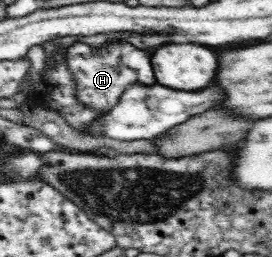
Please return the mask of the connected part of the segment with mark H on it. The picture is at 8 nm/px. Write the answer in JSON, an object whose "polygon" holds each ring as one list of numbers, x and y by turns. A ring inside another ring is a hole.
{"polygon":[[124,40,105,45,97,53,91,52,91,48,83,43,69,46,67,62,73,70,73,78,78,83,78,97,87,107,93,107,100,113,108,113,115,103,119,101,119,95,129,85,155,85,156,79,151,71,150,57,143,55,130,43]]}

